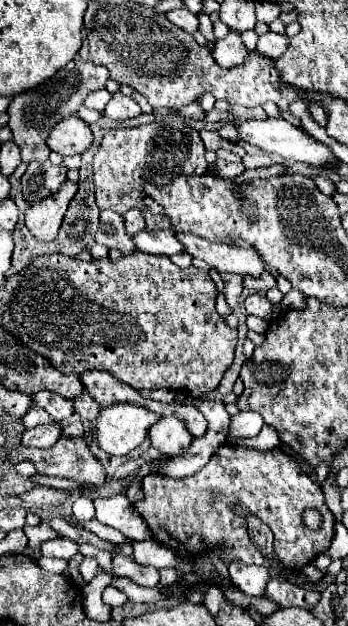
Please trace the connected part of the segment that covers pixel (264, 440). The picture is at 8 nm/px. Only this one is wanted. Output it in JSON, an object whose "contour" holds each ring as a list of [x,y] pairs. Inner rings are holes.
{"contour":[[[268,425],[262,427],[262,431],[256,437],[252,437],[252,439],[240,437],[240,439],[228,441],[228,443],[234,443],[234,445],[244,447],[244,449],[260,449],[260,451],[272,451],[272,449],[280,449],[282,447],[282,443],[280,443],[280,439],[276,435],[276,429],[272,429]]]}

